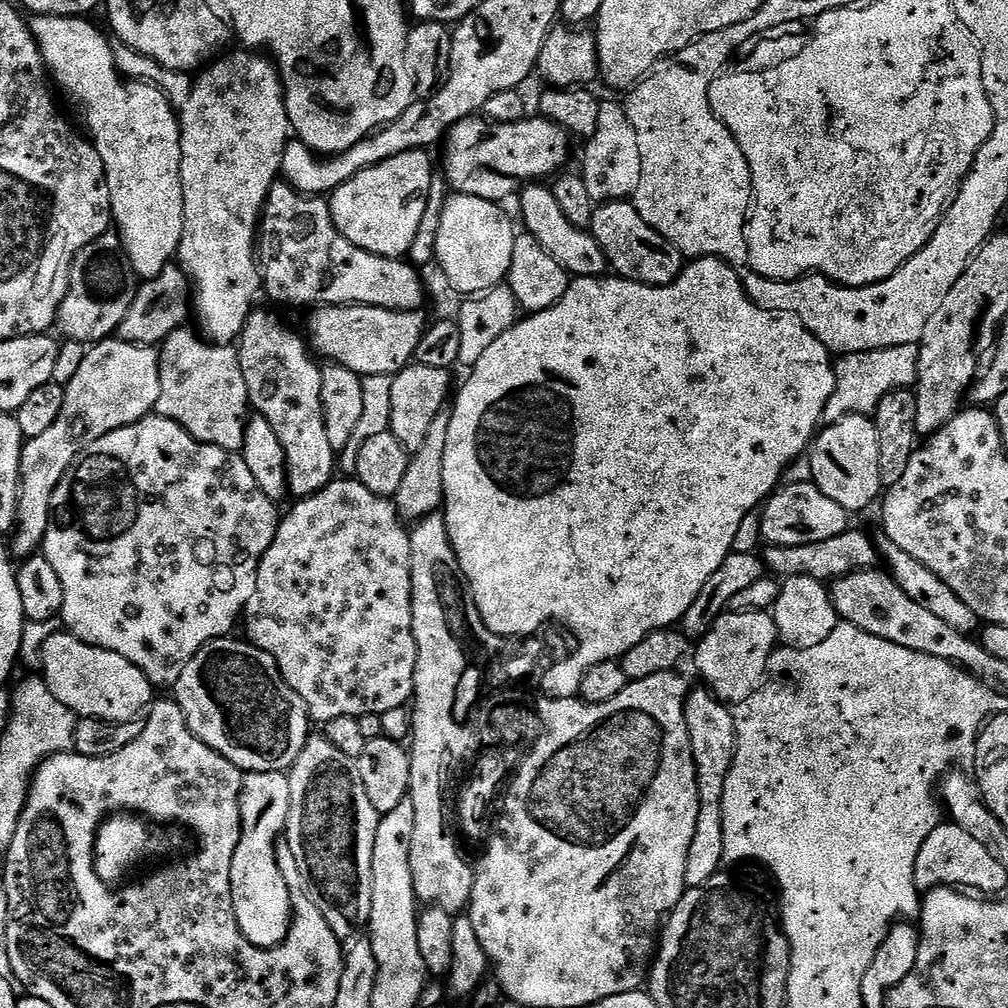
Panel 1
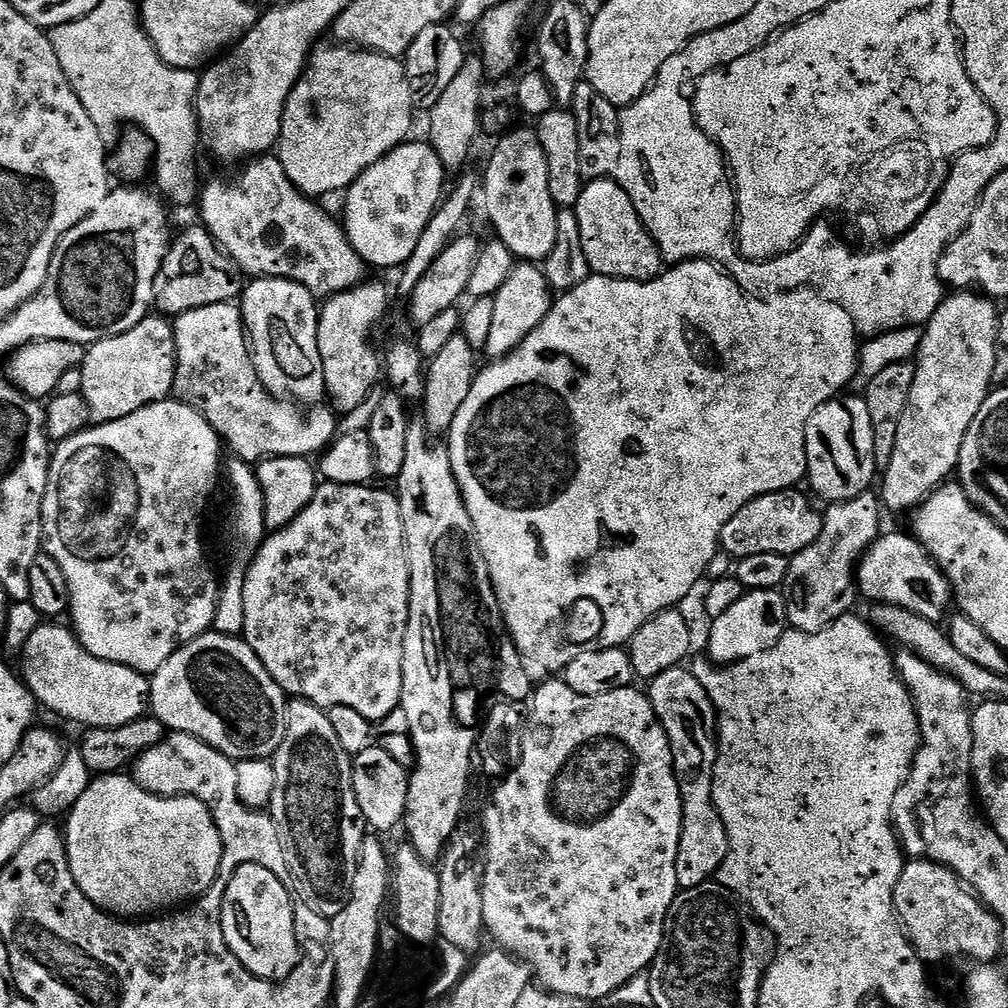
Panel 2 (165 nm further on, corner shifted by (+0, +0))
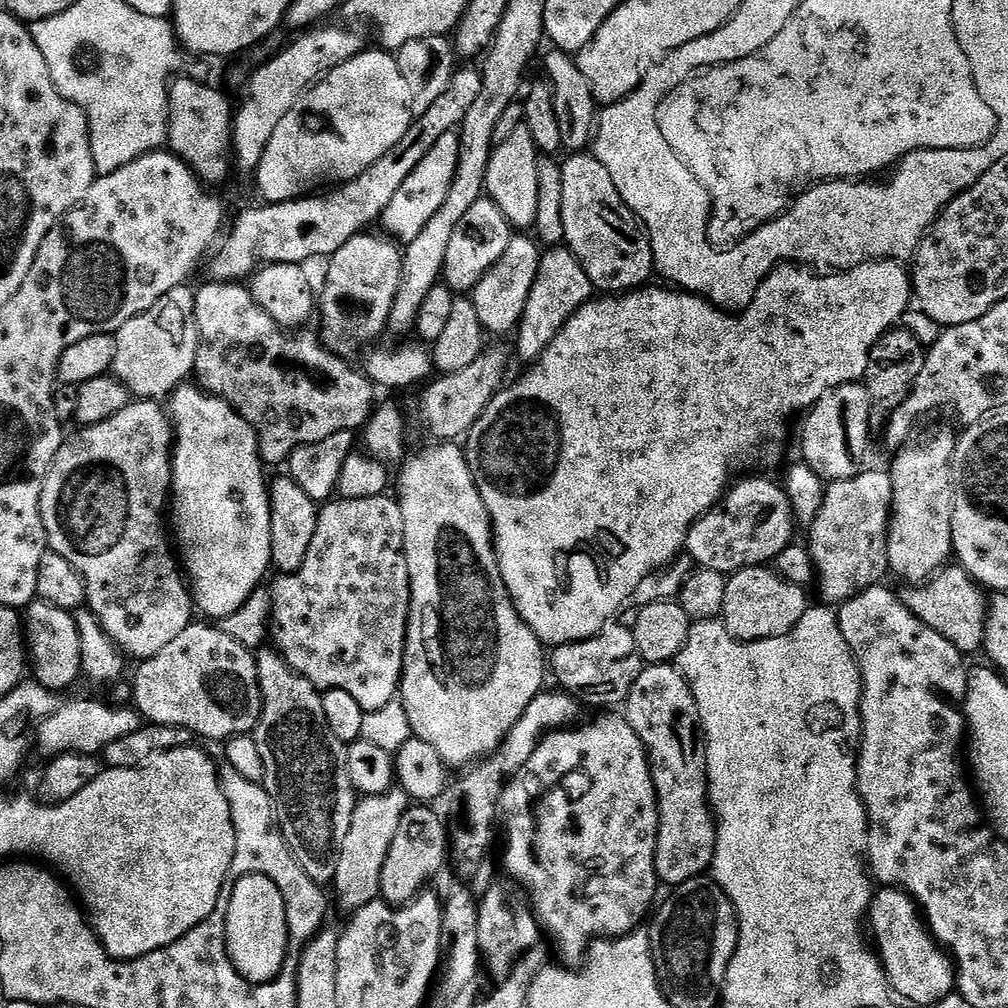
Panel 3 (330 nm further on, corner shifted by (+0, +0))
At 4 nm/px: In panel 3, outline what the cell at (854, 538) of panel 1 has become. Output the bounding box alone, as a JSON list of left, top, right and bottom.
[898,566,989,654]

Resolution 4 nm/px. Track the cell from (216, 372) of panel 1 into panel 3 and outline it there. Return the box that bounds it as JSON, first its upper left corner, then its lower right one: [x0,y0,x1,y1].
[194,282,374,465]

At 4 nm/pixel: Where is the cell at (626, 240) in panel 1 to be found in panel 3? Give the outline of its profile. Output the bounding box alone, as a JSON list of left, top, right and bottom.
[560,154,653,294]

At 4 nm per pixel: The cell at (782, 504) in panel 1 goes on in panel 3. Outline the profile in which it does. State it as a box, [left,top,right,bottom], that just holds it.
[686,480,798,574]

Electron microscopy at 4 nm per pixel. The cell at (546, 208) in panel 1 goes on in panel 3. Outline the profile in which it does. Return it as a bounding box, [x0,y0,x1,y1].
[486,126,540,230]

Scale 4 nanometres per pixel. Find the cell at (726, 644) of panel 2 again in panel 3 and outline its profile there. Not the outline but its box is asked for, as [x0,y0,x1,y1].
[722,566,810,642]

